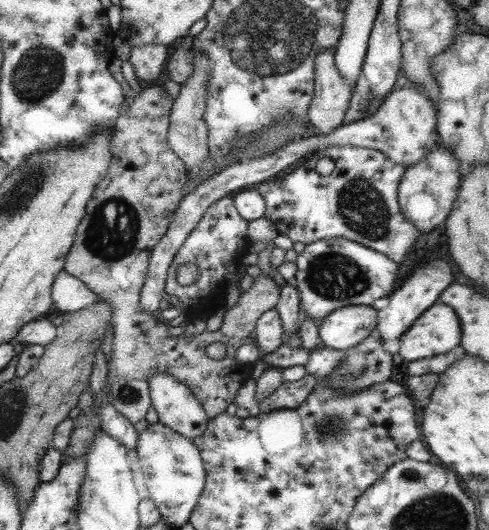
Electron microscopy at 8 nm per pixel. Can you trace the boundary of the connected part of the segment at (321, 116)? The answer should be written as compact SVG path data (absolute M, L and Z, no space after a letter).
M324 48L313 59L314 87L306 117L307 123L316 130L315 136L331 133L342 126L352 95L352 88L336 71L333 52Z

